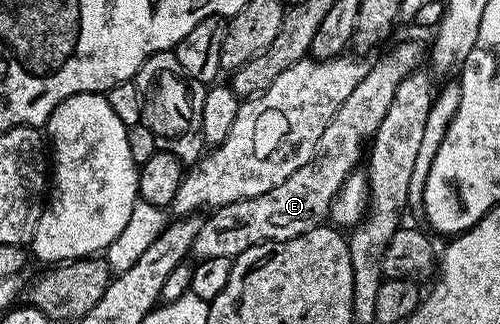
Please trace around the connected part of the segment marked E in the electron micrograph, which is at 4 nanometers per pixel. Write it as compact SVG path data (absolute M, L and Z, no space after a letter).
M403 42L400 46L393 47L376 66L372 65L365 80L353 88L349 100L337 108L333 120L329 120L329 128L321 132L315 155L304 166L297 168L297 172L293 172L285 184L277 184L277 188L256 198L220 206L208 213L207 219L202 219L195 237L194 257L202 260L225 256L233 260L257 244L284 242L320 225L330 215L333 200L345 180L356 173L358 166L355 165L364 161L365 147L377 132L381 120L385 120L385 112L389 112L389 104L393 101L397 86L401 80L405 80L405 76L415 71L422 63L419 62L422 58L424 61L425 50L417 43Z

